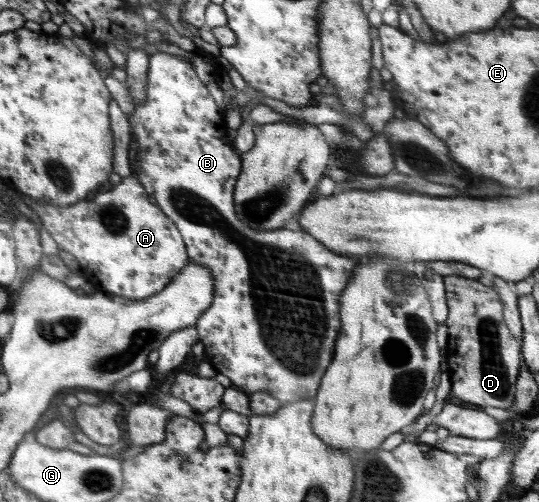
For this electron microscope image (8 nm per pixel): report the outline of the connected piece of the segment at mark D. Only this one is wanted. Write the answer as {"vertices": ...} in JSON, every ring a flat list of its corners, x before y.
{"vertices":[[446,276,443,278,449,313,449,339,446,346,452,392,456,398,480,407,494,406,512,410,514,386,520,377,520,344,508,332,502,316,501,295,492,287,472,278]]}

